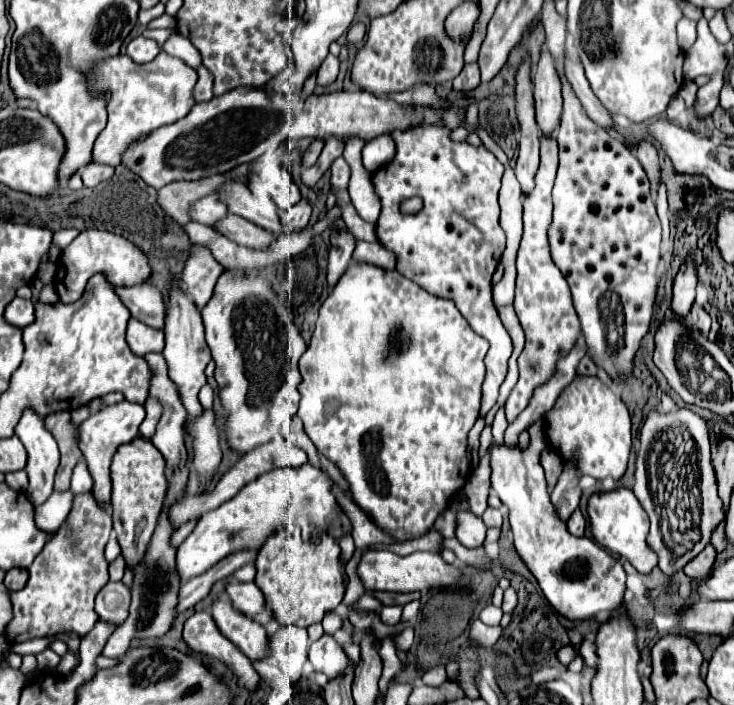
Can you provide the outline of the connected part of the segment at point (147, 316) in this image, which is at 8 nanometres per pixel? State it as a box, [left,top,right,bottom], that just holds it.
[115,285,165,327]

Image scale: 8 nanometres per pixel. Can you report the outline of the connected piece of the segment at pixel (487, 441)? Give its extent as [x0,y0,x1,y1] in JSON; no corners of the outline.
[478,425,493,458]

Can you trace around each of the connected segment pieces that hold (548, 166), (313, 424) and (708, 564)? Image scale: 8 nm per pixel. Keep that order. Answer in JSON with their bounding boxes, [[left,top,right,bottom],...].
[[505,135,581,423],[299,263,489,543],[685,545,717,579]]

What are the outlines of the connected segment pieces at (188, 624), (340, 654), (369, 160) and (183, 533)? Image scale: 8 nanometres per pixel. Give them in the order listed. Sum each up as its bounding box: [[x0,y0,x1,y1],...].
[[183,611,259,689],[309,635,349,679],[363,135,395,173],[170,519,198,548]]

